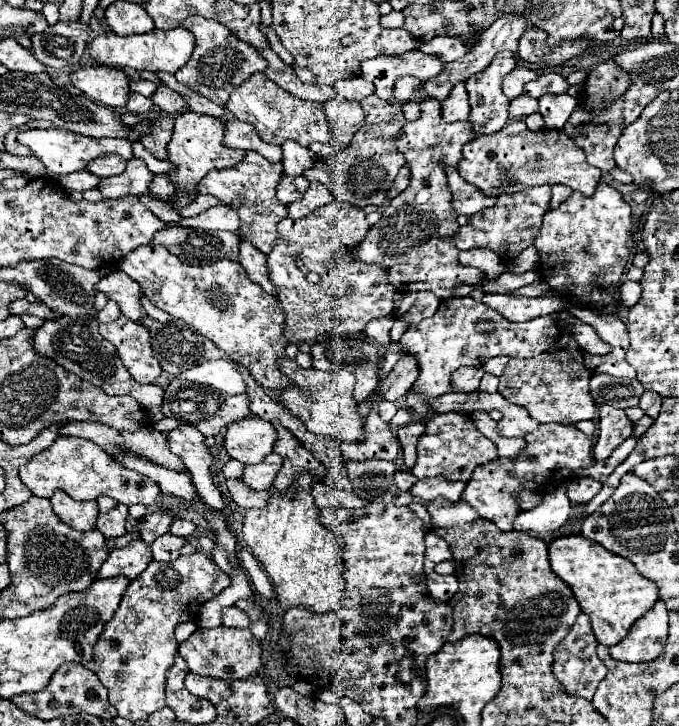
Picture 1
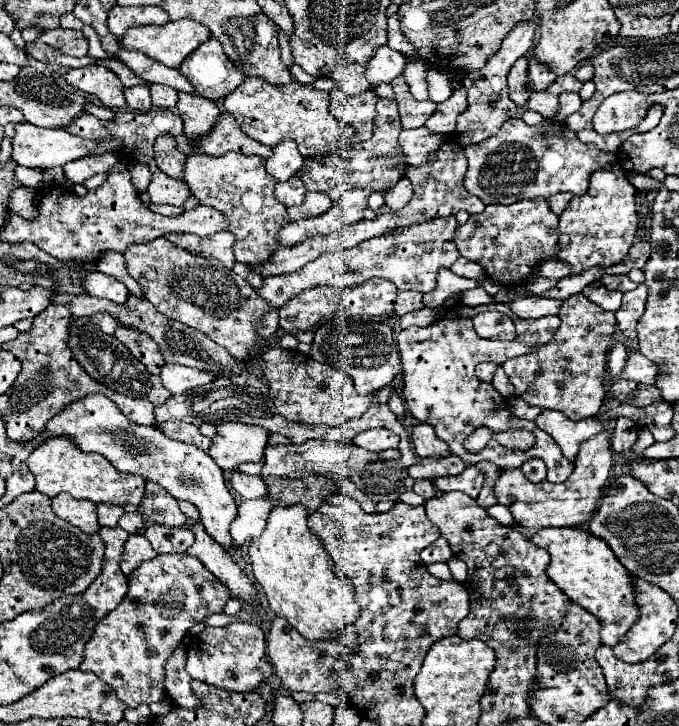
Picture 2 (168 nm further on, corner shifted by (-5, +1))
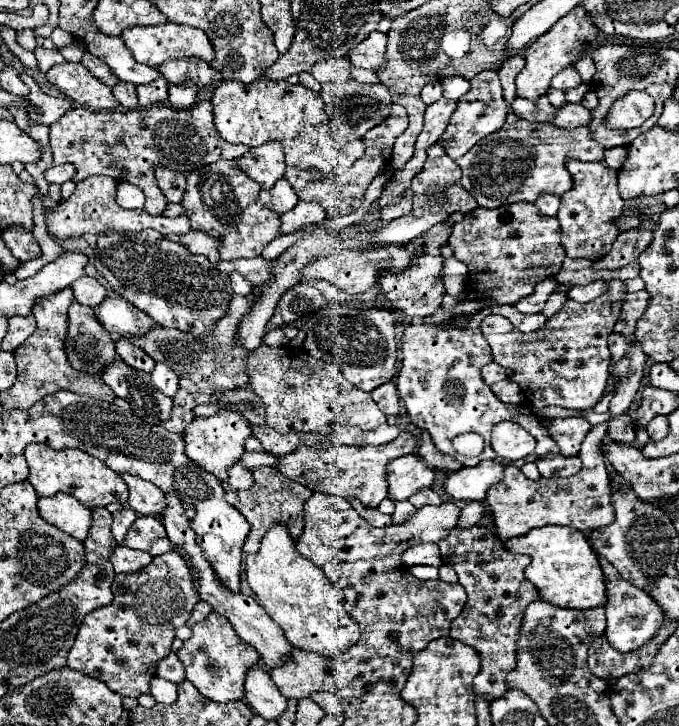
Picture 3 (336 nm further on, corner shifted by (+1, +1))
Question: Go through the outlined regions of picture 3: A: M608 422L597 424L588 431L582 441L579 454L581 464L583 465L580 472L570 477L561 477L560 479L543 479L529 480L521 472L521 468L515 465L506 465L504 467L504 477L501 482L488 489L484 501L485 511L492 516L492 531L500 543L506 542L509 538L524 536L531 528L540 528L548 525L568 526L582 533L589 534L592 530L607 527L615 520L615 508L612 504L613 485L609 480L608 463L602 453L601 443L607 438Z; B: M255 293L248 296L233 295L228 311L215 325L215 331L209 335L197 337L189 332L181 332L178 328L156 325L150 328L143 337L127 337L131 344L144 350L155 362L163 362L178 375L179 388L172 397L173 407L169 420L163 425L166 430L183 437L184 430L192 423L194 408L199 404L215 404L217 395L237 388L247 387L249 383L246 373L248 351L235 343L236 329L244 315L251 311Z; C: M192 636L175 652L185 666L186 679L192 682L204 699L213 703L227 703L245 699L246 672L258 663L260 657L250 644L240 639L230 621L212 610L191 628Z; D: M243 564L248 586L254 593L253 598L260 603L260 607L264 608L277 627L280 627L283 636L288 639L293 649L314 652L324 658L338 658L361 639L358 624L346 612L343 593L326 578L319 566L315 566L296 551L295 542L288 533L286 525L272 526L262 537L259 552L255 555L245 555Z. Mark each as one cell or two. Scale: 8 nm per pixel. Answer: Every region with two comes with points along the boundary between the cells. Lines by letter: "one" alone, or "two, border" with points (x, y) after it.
A: one
B: one
C: one
D: one

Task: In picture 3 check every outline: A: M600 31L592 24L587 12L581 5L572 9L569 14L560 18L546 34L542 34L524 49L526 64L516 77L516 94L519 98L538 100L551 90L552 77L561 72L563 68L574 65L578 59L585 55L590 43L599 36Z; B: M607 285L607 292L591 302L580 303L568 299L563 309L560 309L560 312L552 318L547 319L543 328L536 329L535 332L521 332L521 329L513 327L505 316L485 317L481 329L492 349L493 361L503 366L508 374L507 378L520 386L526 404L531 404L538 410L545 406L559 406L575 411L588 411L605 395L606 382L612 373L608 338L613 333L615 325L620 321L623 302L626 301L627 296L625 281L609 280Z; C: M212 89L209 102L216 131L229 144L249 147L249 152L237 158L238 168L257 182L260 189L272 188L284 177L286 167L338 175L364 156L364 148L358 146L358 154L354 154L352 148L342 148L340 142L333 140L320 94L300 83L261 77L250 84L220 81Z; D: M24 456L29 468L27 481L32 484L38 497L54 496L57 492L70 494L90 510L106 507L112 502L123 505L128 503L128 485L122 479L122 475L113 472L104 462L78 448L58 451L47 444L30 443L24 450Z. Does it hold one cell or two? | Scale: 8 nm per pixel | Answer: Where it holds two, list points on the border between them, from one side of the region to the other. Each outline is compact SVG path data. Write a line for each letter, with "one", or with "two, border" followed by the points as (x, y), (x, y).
A: one
B: one
C: two, border (249, 147), (259, 145), (268, 140), (277, 141), (282, 148), (284, 163), (287, 166)
D: one

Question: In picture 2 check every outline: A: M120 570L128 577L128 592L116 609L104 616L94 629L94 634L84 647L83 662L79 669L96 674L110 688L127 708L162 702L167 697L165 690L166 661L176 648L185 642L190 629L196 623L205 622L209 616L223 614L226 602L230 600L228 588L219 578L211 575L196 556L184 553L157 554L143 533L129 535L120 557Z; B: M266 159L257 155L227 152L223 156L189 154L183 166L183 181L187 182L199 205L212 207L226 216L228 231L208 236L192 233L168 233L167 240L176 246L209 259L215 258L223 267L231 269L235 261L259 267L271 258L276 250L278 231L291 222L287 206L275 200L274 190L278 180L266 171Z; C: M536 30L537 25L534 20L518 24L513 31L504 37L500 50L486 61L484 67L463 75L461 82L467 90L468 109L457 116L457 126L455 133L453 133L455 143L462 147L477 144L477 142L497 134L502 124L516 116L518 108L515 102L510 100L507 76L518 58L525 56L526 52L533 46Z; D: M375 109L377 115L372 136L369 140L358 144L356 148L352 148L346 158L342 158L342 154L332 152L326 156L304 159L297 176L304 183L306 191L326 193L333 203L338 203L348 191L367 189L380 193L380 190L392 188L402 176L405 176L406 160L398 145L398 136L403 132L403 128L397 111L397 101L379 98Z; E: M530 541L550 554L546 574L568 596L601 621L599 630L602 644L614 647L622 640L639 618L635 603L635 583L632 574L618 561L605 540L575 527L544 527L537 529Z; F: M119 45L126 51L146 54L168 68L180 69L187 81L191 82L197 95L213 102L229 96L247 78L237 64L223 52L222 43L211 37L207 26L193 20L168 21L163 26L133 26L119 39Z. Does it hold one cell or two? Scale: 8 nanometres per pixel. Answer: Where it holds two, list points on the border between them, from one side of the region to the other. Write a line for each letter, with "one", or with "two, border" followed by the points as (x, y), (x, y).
A: two, border (157, 555), (142, 561), (126, 576)
B: two, border (228, 231), (235, 239), (232, 247), (235, 260)
C: one
D: one
E: one
F: two, border (210, 36), (181, 62), (179, 68)

